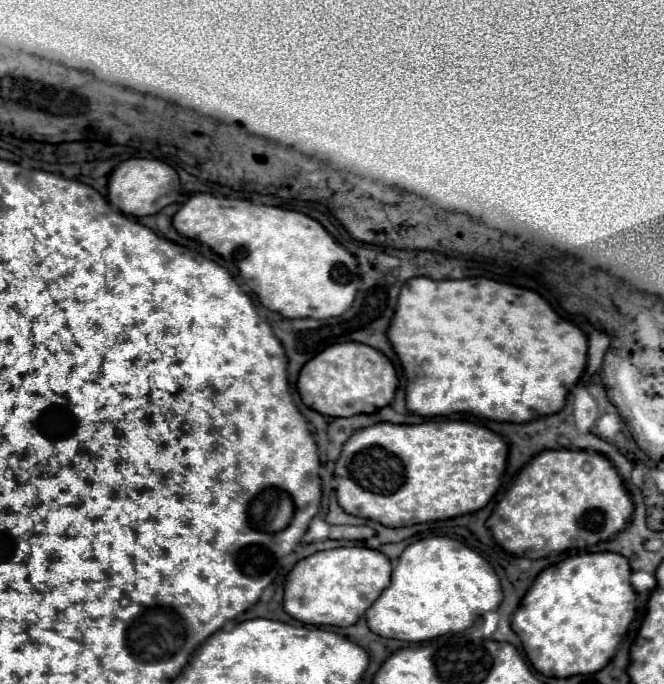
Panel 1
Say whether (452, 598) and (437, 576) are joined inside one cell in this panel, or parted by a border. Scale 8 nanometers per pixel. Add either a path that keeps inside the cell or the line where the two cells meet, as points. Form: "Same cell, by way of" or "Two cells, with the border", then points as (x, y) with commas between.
Same cell, by way of (450, 582)

